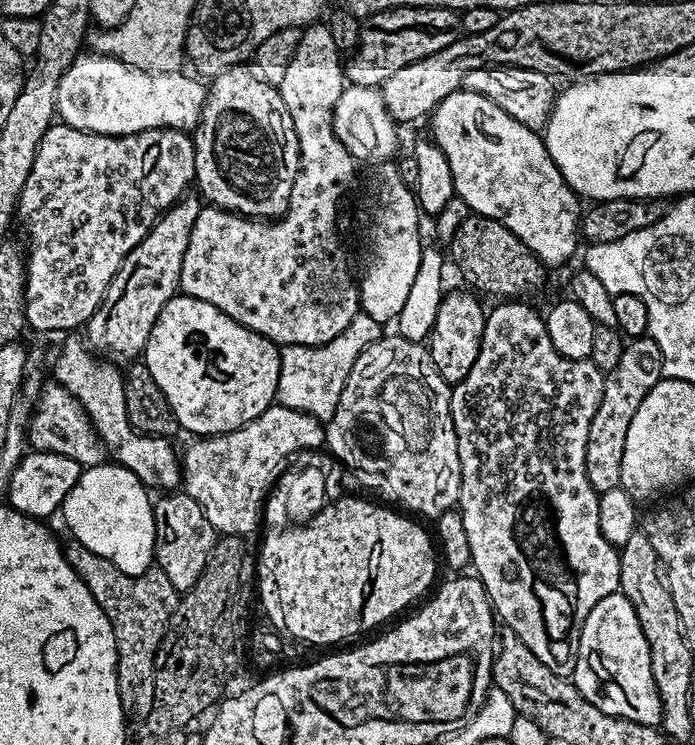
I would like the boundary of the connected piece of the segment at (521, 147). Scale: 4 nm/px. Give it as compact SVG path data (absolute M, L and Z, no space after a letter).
M457 90L451 92L448 97L442 98L440 104L437 105L430 113L432 119L431 139L436 141L436 145L442 150L442 154L446 154L446 158L450 162L450 174L454 178L454 186L456 187L456 195L461 196L466 202L466 206L477 216L485 216L486 218L500 220L503 226L509 228L518 239L528 247L534 255L536 255L545 266L552 264L564 264L576 252L576 236L578 240L578 229L582 224L582 205L581 197L564 181L562 174L554 166L554 162L550 158L548 148L544 145L541 133L532 131L521 122L515 121L510 114L506 114L505 110L496 106L494 102L482 94L469 92L465 90Z

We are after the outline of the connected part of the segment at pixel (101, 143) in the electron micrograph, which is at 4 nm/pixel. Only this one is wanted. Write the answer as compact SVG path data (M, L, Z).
M53 122L46 130L46 134L42 134L42 142L38 146L34 166L30 166L30 178L26 178L26 186L22 186L22 194L16 204L18 224L24 227L24 232L28 235L24 270L24 318L27 327L31 331L33 328L36 332L64 332L67 328L78 327L79 324L80 327L87 325L89 318L98 310L124 255L130 250L134 250L134 246L138 246L138 242L142 242L142 238L162 212L189 191L195 174L194 146L192 145L192 136L187 131L178 128L151 128L145 132L135 132L130 135L103 136L93 132L83 132L63 122Z

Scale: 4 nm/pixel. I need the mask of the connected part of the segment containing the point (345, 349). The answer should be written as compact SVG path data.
M361 310L356 313L354 322L350 322L350 326L346 326L346 330L342 330L342 334L338 334L338 338L334 338L329 344L319 344L317 348L297 344L281 347L275 403L302 410L321 422L328 421L338 406L338 398L342 398L342 390L354 362L358 361L368 346L378 342L381 336L382 325L374 322L370 314Z

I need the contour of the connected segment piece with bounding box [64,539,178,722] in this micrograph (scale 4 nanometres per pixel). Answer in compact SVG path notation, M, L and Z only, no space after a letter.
M69 539L64 557L72 569L86 582L90 594L102 606L106 618L110 618L116 639L116 673L118 674L118 698L122 702L125 721L142 722L154 706L154 674L156 655L168 629L170 618L178 603L178 593L170 586L170 578L155 566L140 576L122 574L106 558L94 554L78 541Z

